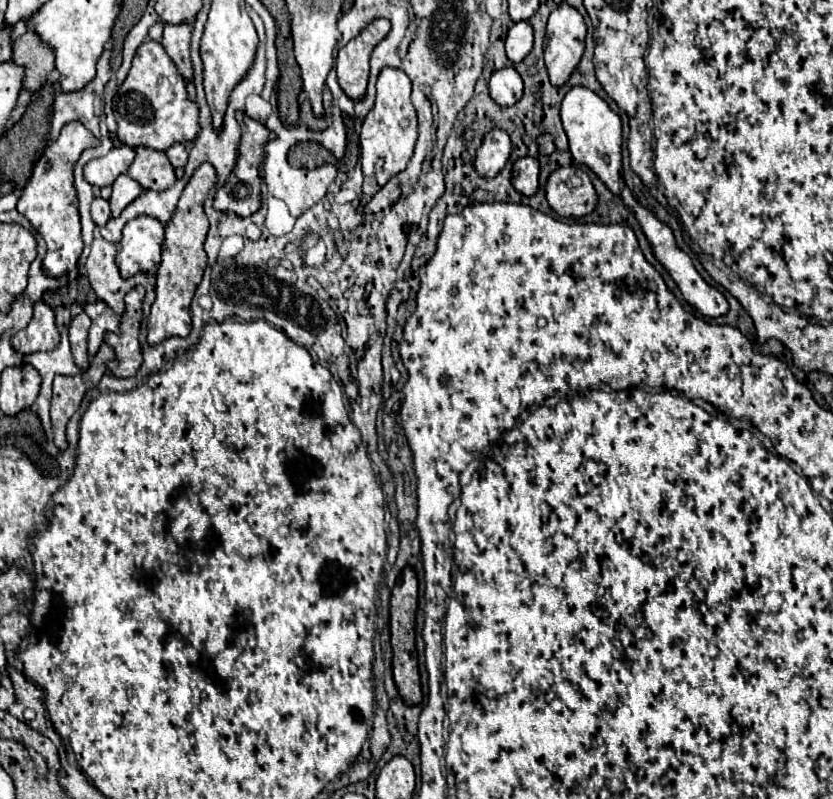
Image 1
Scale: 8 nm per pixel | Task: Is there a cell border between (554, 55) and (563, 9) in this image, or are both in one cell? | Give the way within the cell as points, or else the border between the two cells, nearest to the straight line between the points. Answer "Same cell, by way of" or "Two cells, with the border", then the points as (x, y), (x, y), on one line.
Same cell, by way of (561, 32)

